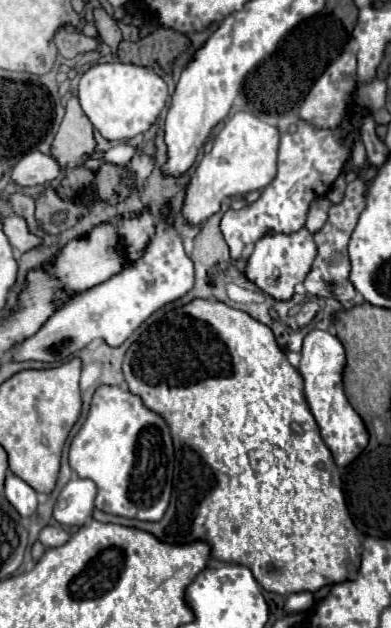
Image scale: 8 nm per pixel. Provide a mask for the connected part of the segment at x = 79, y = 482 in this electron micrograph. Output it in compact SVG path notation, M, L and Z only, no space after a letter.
M87 478L69 480L55 502L53 518L65 526L85 526L87 518L93 516L95 496L97 486L93 480Z

